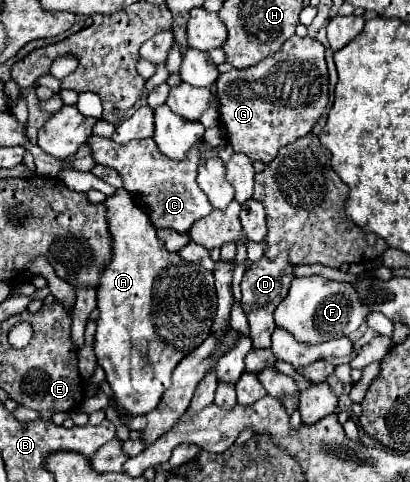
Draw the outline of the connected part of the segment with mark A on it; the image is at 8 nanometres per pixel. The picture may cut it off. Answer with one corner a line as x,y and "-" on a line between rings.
125,189
107,197
105,207
113,237
113,259
97,287
101,315
95,333
95,353
105,369
115,403
119,403
117,411
123,411
123,415
145,415
159,405
177,363
209,337
217,295
213,275
169,253
159,243
147,213
135,205

